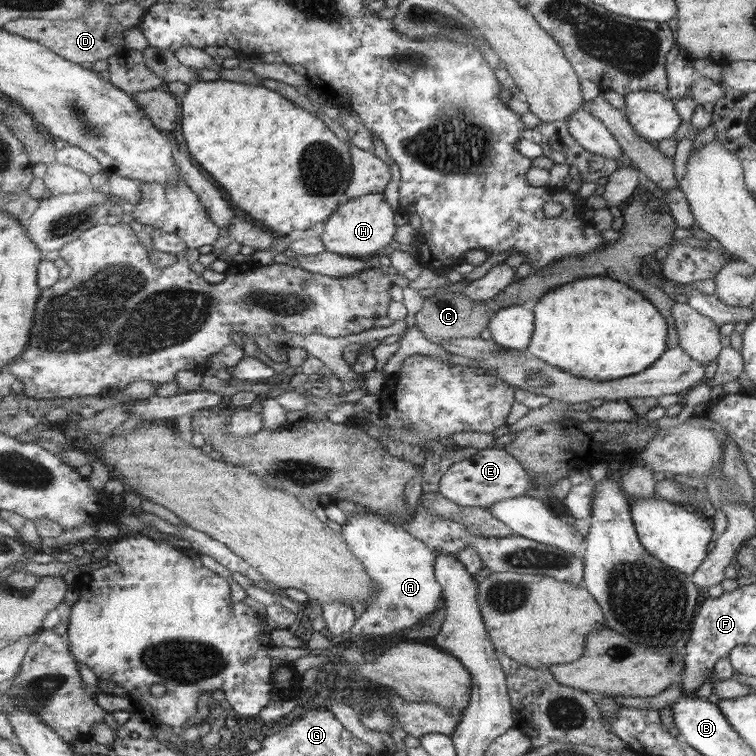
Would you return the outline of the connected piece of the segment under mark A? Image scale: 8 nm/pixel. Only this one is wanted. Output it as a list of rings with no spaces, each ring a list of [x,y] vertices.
[[[357,511],[349,513],[349,522],[342,526],[341,533],[355,556],[366,566],[375,584],[379,584],[379,589],[371,596],[373,608],[366,607],[361,613],[350,630],[351,636],[397,635],[397,632],[426,624],[429,616],[439,610],[444,594],[435,574],[438,555],[425,542],[415,538],[404,524],[394,524],[377,513]]]

